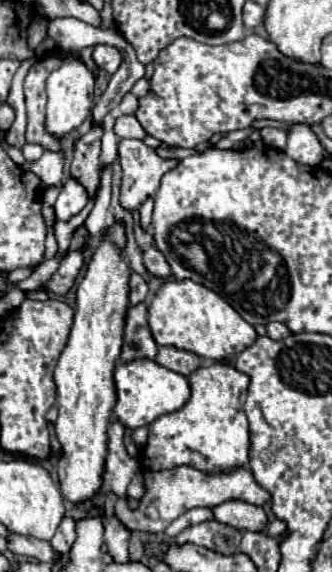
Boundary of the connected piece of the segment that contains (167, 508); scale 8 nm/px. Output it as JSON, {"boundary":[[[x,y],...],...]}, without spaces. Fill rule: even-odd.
{"boundary":[[[176,467],[176,469],[170,469],[170,471],[148,471],[144,469],[144,497],[138,501],[138,507],[136,509],[130,509],[128,507],[128,501],[126,497],[120,497],[118,503],[116,503],[116,517],[132,531],[146,531],[146,533],[160,533],[164,531],[176,517],[180,517],[184,511],[188,509],[194,509],[194,507],[216,507],[224,501],[230,501],[230,499],[238,499],[238,501],[246,501],[246,503],[252,503],[252,505],[264,505],[266,501],[270,501],[270,495],[268,491],[264,491],[250,469],[234,469],[230,473],[218,473],[218,475],[208,475],[208,473],[202,473],[194,467]],[[148,505],[154,505],[158,509],[158,519],[152,521],[144,515],[144,509]]]}

